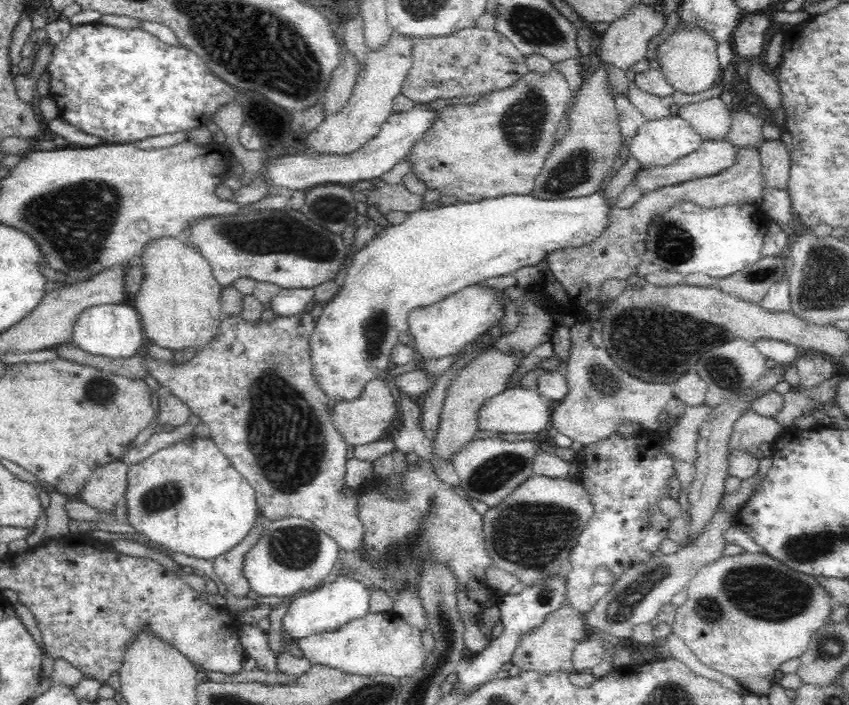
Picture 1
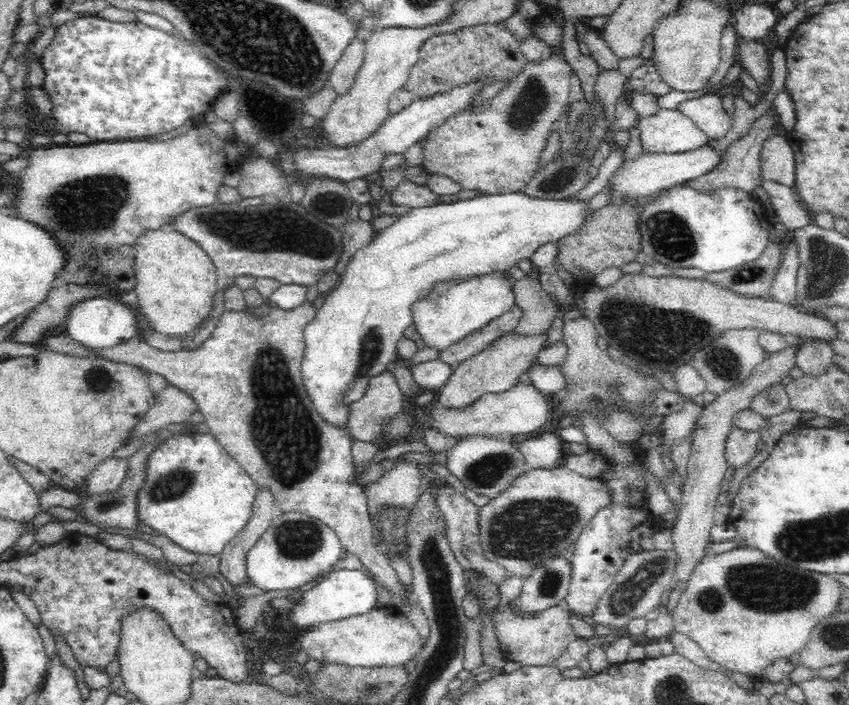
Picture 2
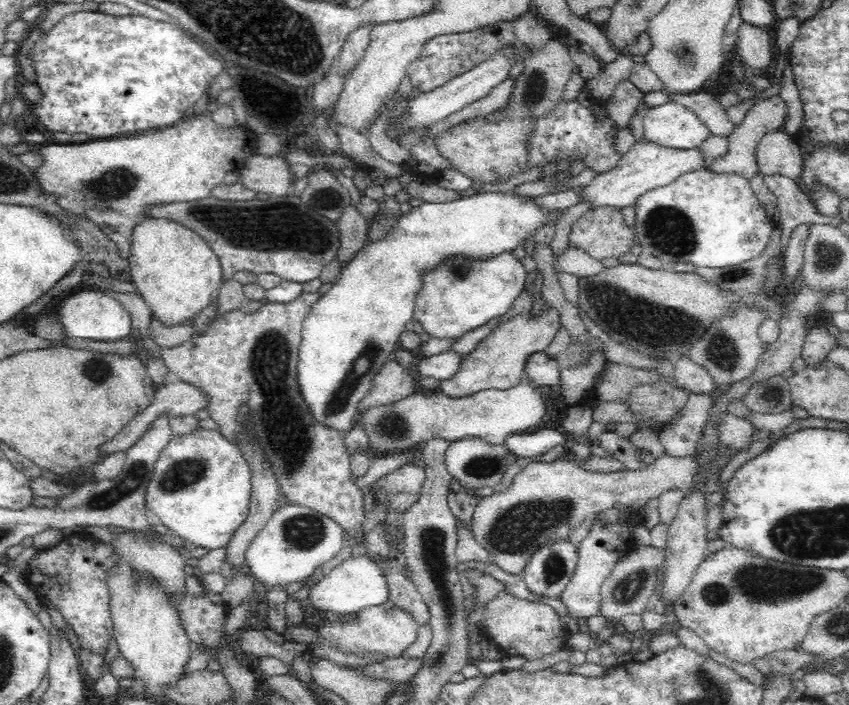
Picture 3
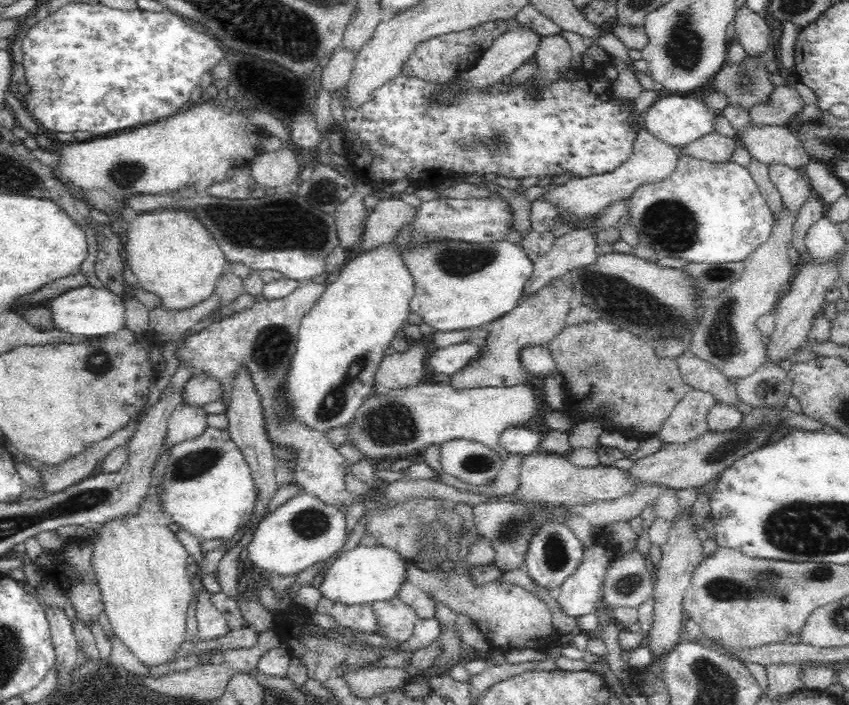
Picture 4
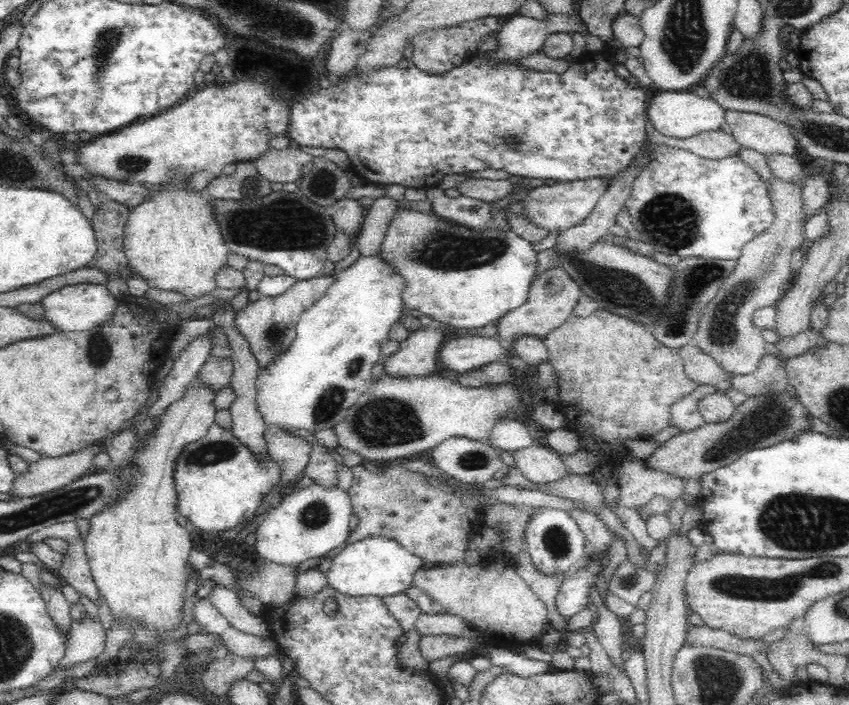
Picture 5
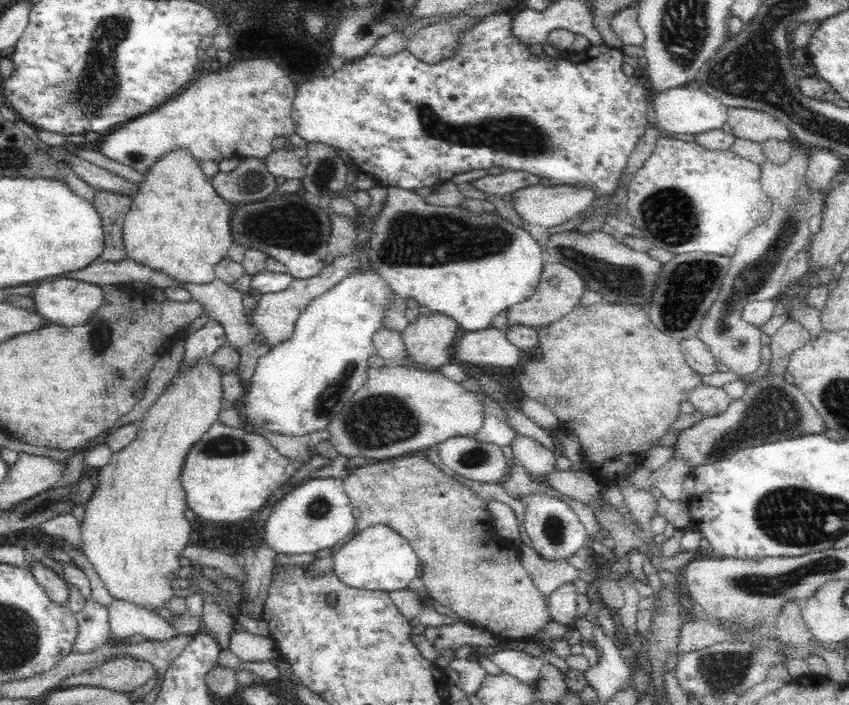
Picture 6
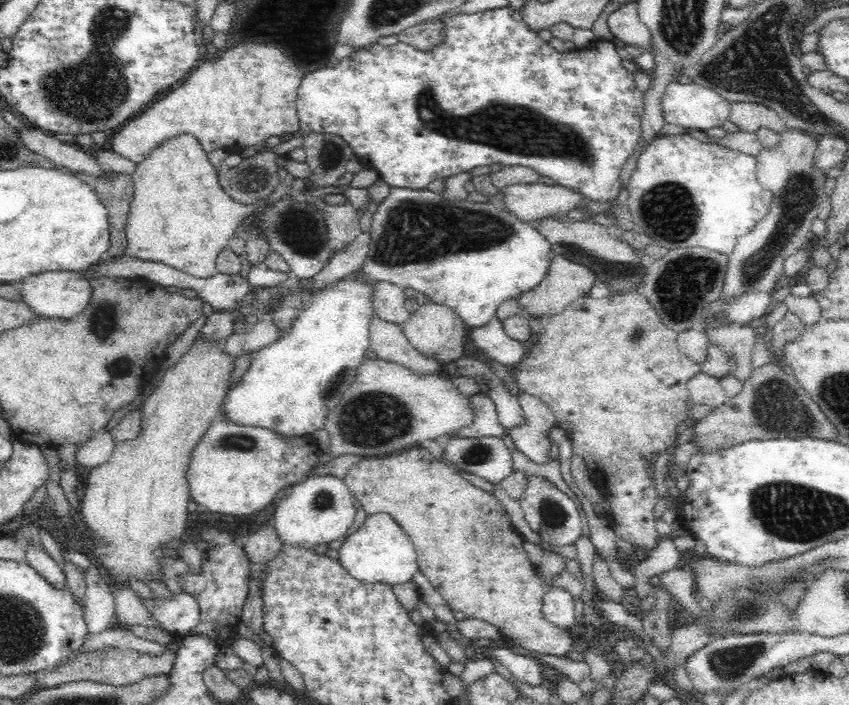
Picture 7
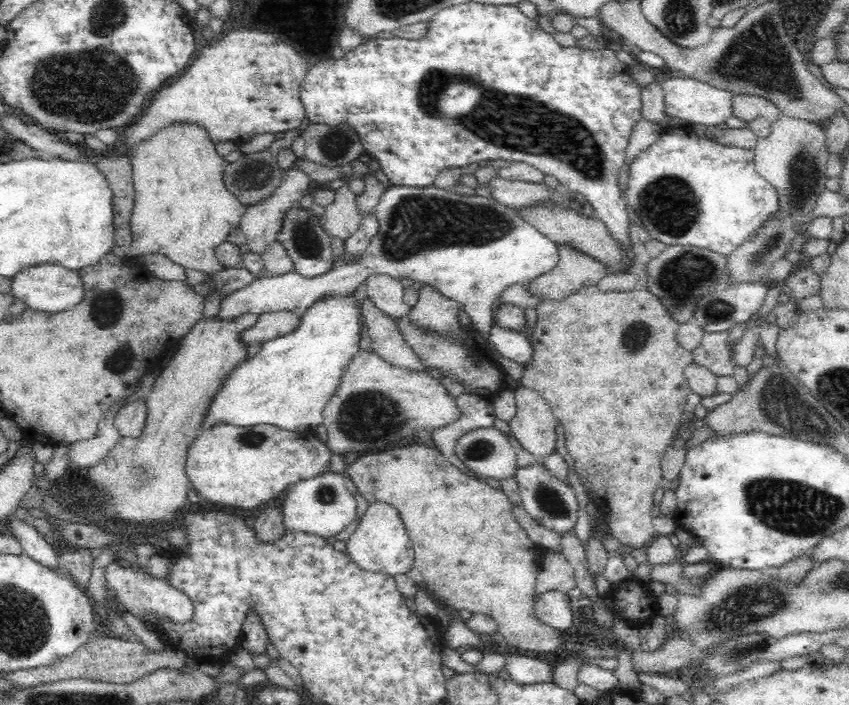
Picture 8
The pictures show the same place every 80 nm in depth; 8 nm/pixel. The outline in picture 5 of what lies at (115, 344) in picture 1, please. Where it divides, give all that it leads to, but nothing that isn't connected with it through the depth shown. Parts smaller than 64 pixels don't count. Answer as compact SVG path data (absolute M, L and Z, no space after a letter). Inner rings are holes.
M72 283L62 285L59 289L46 293L39 304L42 306L43 316L52 323L52 326L71 331L91 329L99 325L106 317L111 317L118 300L109 293L106 285Z

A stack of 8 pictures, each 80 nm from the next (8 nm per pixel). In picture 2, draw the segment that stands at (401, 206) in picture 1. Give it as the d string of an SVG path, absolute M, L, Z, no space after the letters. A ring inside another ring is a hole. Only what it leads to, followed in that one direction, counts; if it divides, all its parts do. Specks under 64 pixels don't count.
M407 179L401 181L396 188L390 191L390 197L394 199L394 205L409 208L427 207L440 204L444 200L444 196L430 190L426 183L414 184Z

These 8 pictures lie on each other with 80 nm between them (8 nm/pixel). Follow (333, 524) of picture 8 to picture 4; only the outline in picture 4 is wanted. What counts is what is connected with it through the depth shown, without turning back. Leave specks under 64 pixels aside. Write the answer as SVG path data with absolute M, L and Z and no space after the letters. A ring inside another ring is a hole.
M300 492L288 502L284 502L280 508L266 515L257 525L252 534L252 540L248 544L249 557L252 565L263 573L278 573L280 577L287 577L302 573L311 566L321 562L332 560L346 542L346 517L345 503L327 504L316 494Z

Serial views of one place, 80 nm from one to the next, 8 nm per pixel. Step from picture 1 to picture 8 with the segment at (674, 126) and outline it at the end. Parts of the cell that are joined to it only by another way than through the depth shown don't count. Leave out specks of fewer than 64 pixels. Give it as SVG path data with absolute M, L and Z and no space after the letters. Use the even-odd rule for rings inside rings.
M674 76L660 83L665 97L665 113L668 117L678 118L687 123L687 127L699 124L717 126L732 116L734 96L727 89L717 88L706 81L696 80L695 77Z

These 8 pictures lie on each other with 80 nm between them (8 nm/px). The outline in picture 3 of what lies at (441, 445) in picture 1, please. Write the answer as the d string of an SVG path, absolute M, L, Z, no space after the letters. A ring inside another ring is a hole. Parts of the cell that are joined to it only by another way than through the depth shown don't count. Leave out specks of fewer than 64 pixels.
M543 298L543 307L534 311L512 311L508 320L496 323L476 346L462 360L460 368L452 378L441 381L442 391L454 397L468 396L476 391L484 389L509 389L526 380L525 362L530 353L543 351L554 340L560 322L560 311L550 304L547 298Z

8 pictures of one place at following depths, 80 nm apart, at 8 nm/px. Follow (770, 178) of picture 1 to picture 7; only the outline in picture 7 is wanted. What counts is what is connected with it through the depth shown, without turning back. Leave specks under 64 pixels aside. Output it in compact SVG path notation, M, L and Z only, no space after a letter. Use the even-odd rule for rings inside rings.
M732 101L728 120L738 126L738 130L752 133L758 127L768 127L776 132L786 126L774 109L758 101Z

